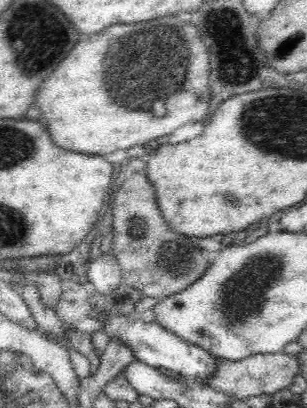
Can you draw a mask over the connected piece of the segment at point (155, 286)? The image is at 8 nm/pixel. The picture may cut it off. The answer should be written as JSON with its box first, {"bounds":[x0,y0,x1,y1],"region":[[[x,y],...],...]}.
{"bounds":[109,171,210,300],"region":[[[145,171],[130,173],[128,181],[116,191],[110,219],[109,223],[113,233],[111,255],[117,260],[120,267],[121,282],[132,286],[135,291],[140,291],[144,298],[162,300],[188,289],[190,284],[198,282],[202,275],[206,275],[210,262],[203,255],[205,250],[197,243],[198,238],[190,239],[170,228],[169,223],[159,210],[154,188]]]}

